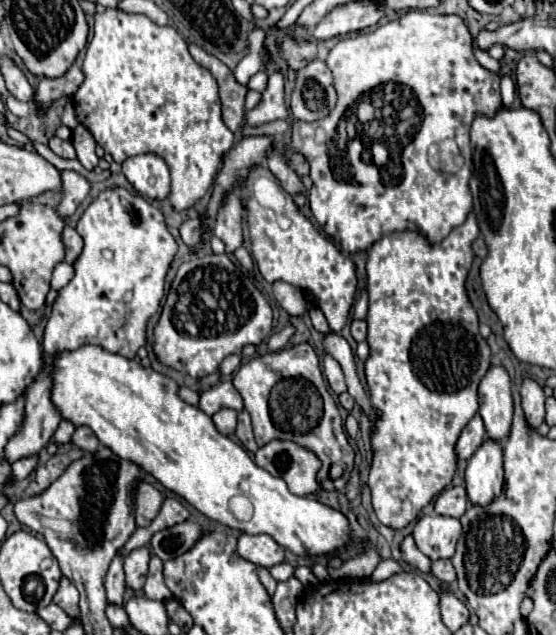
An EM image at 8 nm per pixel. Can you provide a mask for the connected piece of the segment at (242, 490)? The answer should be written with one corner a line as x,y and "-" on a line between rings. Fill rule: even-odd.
81,346
77,352
63,352
55,356
51,398
61,416
75,426
89,426
101,444
111,448
119,458
139,464
145,472
153,474
167,490
185,498
207,518
241,532
269,534
277,544
291,550
295,556
325,556
345,548
351,538
351,528
345,514
313,498
291,494
283,478
271,476
267,470
259,468
239,444
217,432
213,420
203,410
183,402
177,390
179,386
171,378
155,372
153,368
143,368
135,360
111,354
99,346
-
237,494
247,496
255,508
249,522
235,520
229,512
229,500

